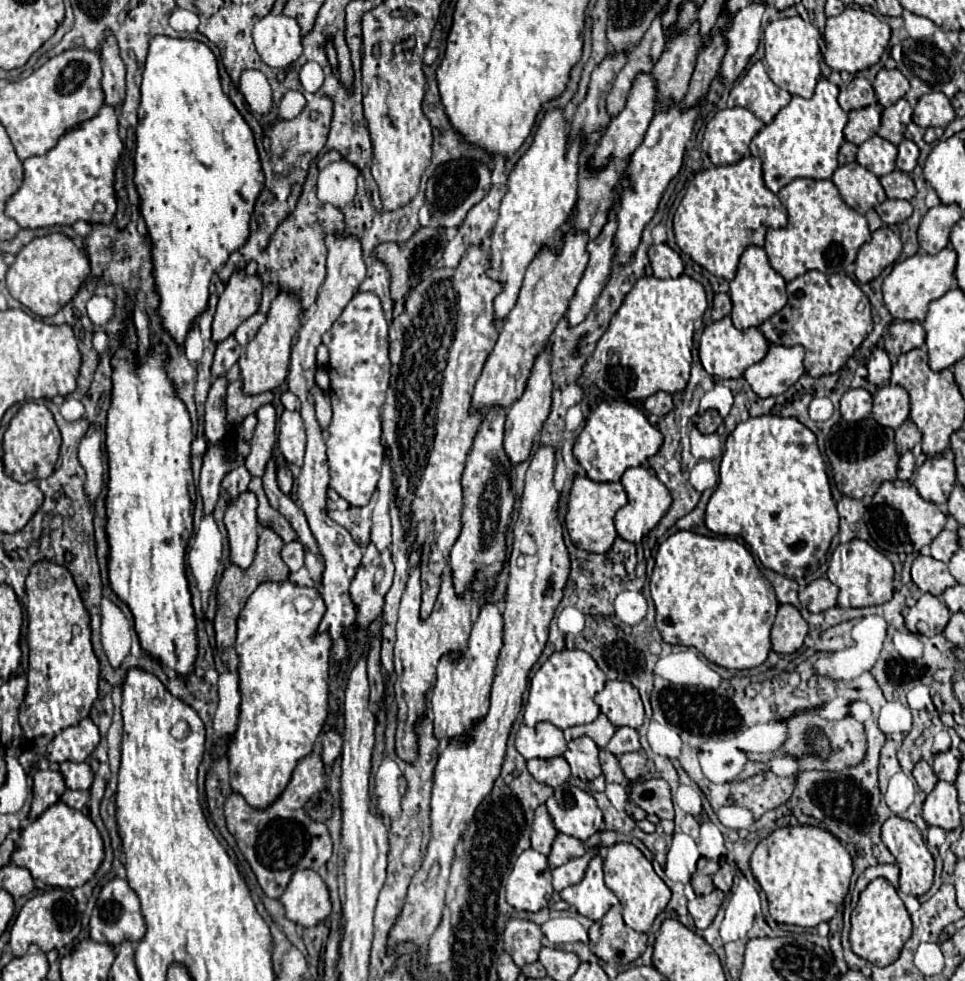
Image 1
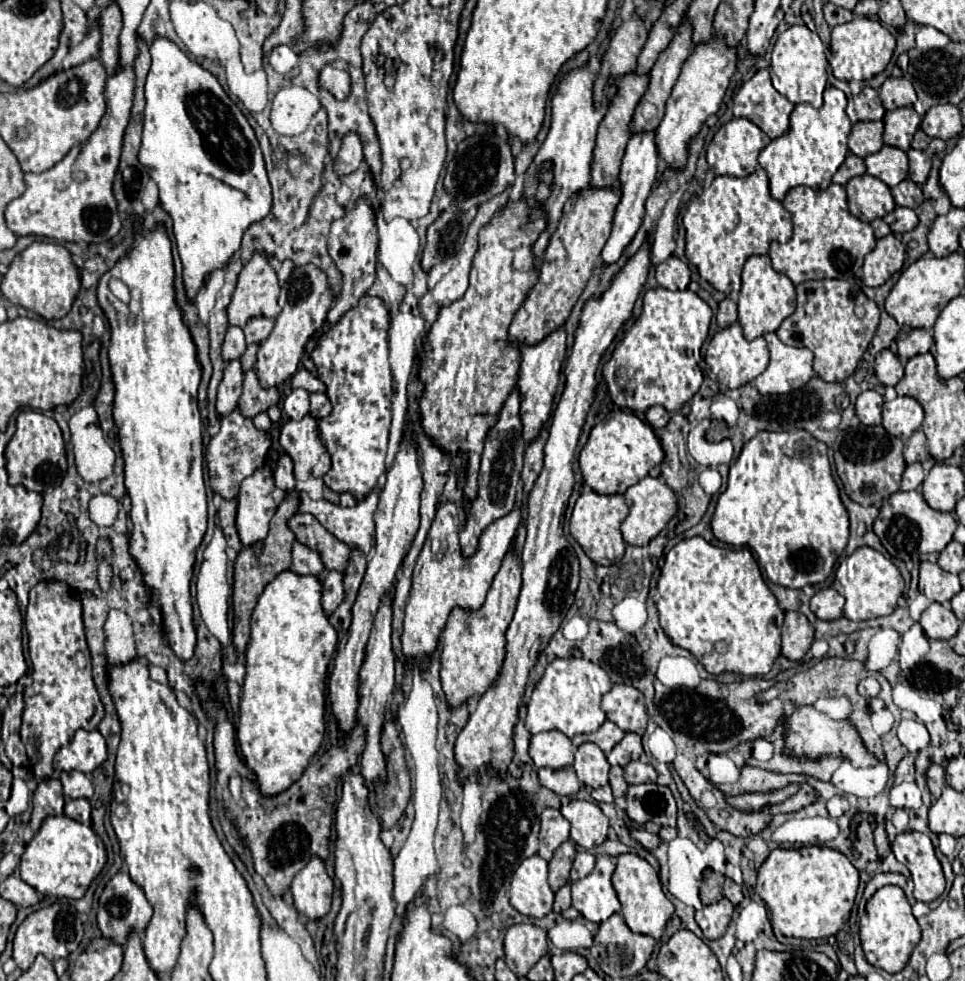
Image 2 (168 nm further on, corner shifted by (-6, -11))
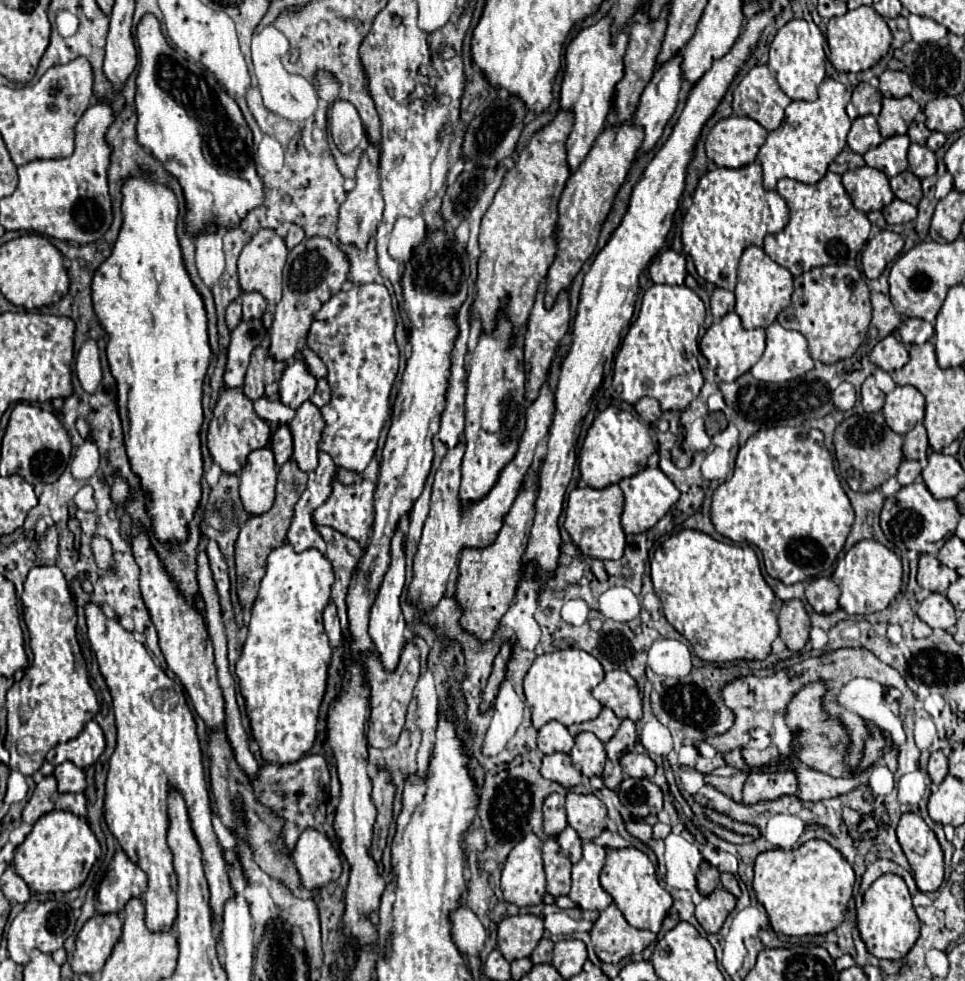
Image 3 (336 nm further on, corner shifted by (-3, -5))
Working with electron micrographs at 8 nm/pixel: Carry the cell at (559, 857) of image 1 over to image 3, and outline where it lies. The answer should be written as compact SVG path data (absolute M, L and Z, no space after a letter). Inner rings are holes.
M546 839L542 847L544 869L546 869L546 891L554 897L566 895L570 891L570 859L562 853L556 839Z

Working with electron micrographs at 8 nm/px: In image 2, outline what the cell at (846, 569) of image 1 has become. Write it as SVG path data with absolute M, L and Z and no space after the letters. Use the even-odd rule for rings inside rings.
M859 547L837 567L833 587L845 595L843 615L851 621L865 621L881 615L891 615L897 607L897 599L903 595L903 577L895 563L883 557L871 547Z

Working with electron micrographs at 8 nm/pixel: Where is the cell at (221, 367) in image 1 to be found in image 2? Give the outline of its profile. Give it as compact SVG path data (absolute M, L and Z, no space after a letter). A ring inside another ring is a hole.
M231 325L227 329L225 341L223 341L223 359L229 363L231 359L239 359L245 353L245 337L243 337L243 329Z

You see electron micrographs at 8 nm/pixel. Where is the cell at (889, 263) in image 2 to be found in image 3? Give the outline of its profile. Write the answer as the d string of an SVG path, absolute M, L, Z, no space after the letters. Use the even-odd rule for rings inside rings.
M894 231L874 233L862 251L862 269L868 279L880 277L888 263L892 263L904 247L904 239Z

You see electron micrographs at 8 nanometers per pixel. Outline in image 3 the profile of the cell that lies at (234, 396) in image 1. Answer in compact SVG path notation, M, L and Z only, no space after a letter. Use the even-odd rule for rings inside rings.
M256 347L252 357L250 357L250 365L246 371L246 379L244 379L244 395L252 401L264 397L264 387L272 381L272 361L268 359L268 349L266 347Z

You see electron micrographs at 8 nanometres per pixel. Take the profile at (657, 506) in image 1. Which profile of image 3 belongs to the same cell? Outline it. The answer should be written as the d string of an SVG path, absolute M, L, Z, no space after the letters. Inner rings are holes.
M646 467L644 471L640 471L634 477L622 479L620 489L622 489L624 499L626 499L624 513L622 513L622 529L624 529L624 533L644 533L644 531L648 531L680 499L680 491L676 489L676 485L660 469L650 469L650 467Z

